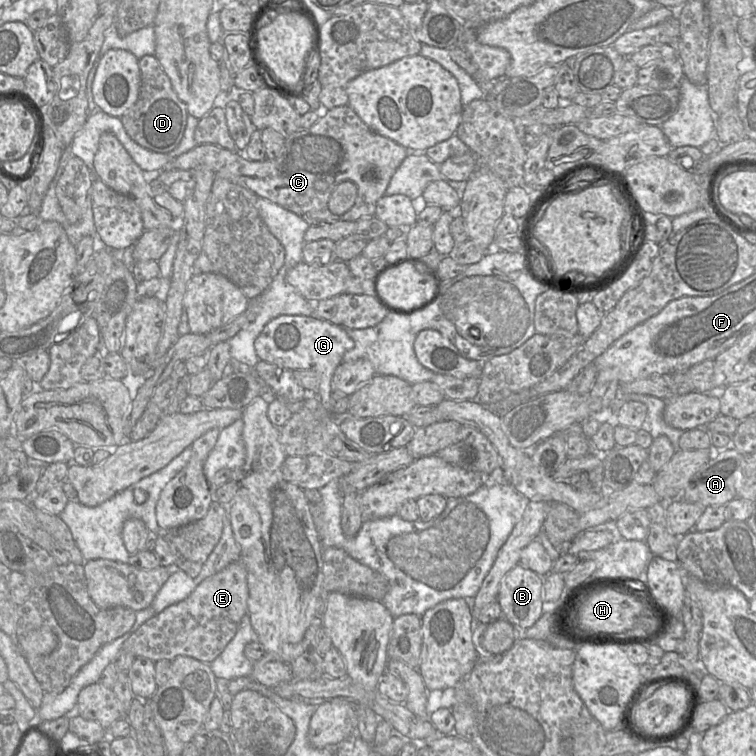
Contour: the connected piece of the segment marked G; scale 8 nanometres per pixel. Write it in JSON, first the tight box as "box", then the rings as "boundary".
{"box":[254,315,354,412],"boundary":[[[280,315],[270,320],[255,339],[254,348],[260,360],[288,370],[314,370],[319,374],[317,397],[330,412],[331,380],[344,354],[354,347],[346,330],[315,316]]]}

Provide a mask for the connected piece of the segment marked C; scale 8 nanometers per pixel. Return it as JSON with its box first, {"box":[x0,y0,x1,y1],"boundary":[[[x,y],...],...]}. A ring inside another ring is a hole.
{"box":[165,106,408,226],"boundary":[[[339,106],[335,107],[333,109],[328,110],[327,114],[321,118],[319,118],[311,127],[303,130],[298,130],[285,138],[284,145],[281,154],[273,160],[265,159],[263,161],[253,161],[248,159],[243,155],[243,152],[237,152],[237,151],[230,151],[228,149],[222,148],[218,145],[214,144],[199,144],[196,145],[194,148],[189,150],[188,152],[185,152],[178,156],[177,158],[173,159],[172,161],[168,162],[165,169],[181,169],[181,170],[194,170],[197,167],[207,167],[209,168],[215,175],[215,177],[221,177],[225,178],[232,183],[238,184],[240,186],[243,186],[250,191],[252,191],[255,195],[261,198],[265,198],[270,200],[273,203],[276,203],[280,205],[281,207],[285,208],[286,210],[289,210],[296,215],[300,216],[302,219],[304,219],[310,226],[317,226],[322,224],[329,224],[334,223],[337,221],[352,221],[356,222],[359,219],[366,218],[366,217],[373,217],[375,216],[375,208],[377,201],[385,195],[386,189],[389,185],[389,182],[398,169],[398,167],[401,165],[403,160],[408,156],[408,150],[401,146],[400,144],[396,143],[395,141],[381,136],[375,131],[373,131],[368,125],[366,125],[360,117],[355,113],[355,111],[349,106]],[[344,181],[350,181],[353,182],[357,187],[357,198],[350,210],[348,210],[346,213],[342,215],[335,215],[332,214],[328,208],[328,201],[331,193],[335,189],[335,187]]]}

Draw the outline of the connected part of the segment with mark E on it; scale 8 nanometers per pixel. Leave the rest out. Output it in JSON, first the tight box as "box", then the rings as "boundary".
{"box":[121,560,248,664],"boundary":[[[240,560],[232,562],[220,572],[202,581],[188,598],[165,608],[147,620],[124,642],[121,651],[129,651],[136,657],[145,657],[154,662],[163,659],[172,661],[177,656],[189,656],[210,664],[235,636],[242,618],[247,614],[248,596],[246,567]]]}

